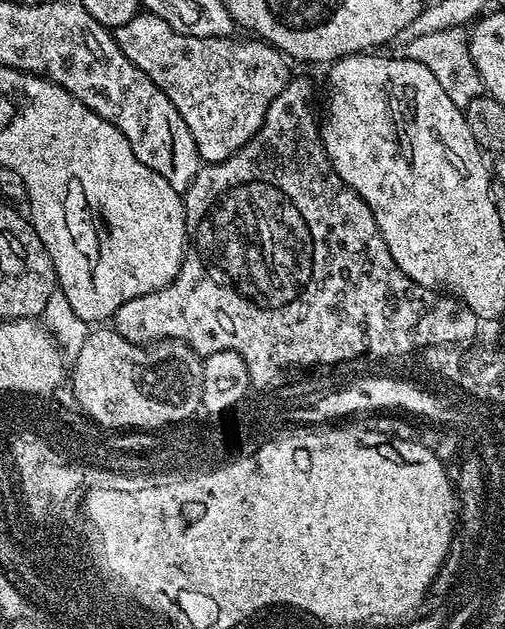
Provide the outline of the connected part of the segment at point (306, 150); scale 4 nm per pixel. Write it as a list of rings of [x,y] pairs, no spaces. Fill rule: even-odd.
[[[292,77],[287,87],[269,104],[259,131],[237,153],[226,158],[224,162],[200,165],[190,188],[182,195],[183,215],[187,218],[187,244],[179,274],[165,288],[152,294],[137,296],[133,300],[125,300],[125,304],[117,308],[113,328],[118,334],[125,336],[125,340],[129,340],[134,346],[141,346],[152,342],[162,342],[164,338],[172,338],[178,342],[186,342],[200,356],[222,350],[232,350],[237,352],[237,356],[241,356],[241,360],[245,360],[245,368],[249,370],[252,387],[258,388],[258,386],[273,385],[282,376],[283,370],[289,369],[290,371],[301,362],[314,362],[315,359],[330,361],[358,354],[363,350],[388,354],[392,351],[408,350],[419,343],[427,342],[439,346],[467,344],[476,337],[474,334],[481,326],[481,319],[464,302],[409,280],[409,276],[405,276],[405,272],[397,268],[377,228],[377,220],[373,212],[369,212],[369,204],[365,204],[365,200],[361,200],[361,196],[357,196],[353,188],[346,186],[341,176],[337,176],[337,172],[331,167],[331,162],[323,147],[320,123],[317,118],[315,122],[315,114],[311,111],[310,98],[310,80]]]

